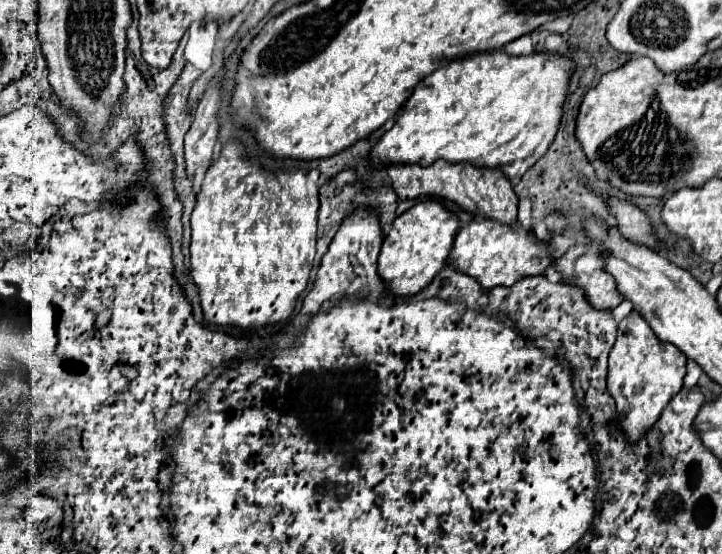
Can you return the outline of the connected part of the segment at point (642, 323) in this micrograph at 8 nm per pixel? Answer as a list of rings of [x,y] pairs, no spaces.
[[[630,312],[618,326],[618,338],[608,358],[608,392],[616,400],[616,414],[620,416],[620,428],[630,444],[636,444],[660,418],[668,402],[680,392],[682,378],[686,374],[686,356],[670,342],[656,338],[648,322]]]

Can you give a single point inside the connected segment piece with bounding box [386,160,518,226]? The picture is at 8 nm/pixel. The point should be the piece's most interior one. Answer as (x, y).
(481, 192)

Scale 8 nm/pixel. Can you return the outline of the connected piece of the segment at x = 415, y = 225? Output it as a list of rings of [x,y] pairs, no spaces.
[[[424,200],[398,216],[386,234],[380,256],[378,274],[386,284],[388,292],[396,296],[414,296],[446,266],[454,234],[458,230],[458,220],[436,200]]]

